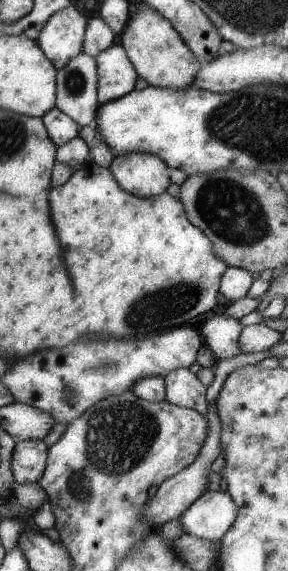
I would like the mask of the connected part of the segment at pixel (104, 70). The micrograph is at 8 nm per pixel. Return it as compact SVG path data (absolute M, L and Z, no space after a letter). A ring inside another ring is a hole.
M116 41L98 53L94 60L97 74L96 98L99 105L134 90L137 74L119 42Z

